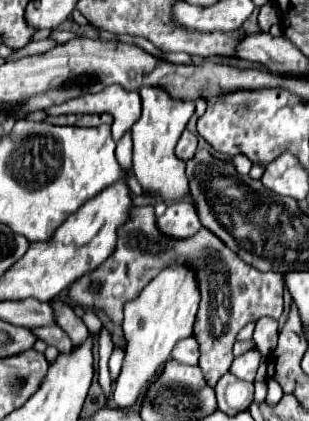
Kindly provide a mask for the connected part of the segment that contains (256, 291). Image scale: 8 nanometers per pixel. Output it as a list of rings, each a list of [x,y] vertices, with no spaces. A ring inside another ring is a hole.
[[[132,206],[128,212],[128,220],[118,228],[118,240],[114,252],[94,268],[94,272],[84,274],[68,288],[68,304],[102,310],[114,324],[122,324],[124,304],[134,300],[142,288],[158,276],[164,268],[170,266],[186,266],[196,274],[196,282],[202,294],[194,338],[200,342],[202,356],[200,368],[206,374],[208,384],[216,386],[220,376],[228,372],[232,366],[232,346],[236,342],[236,334],[248,324],[256,322],[262,316],[280,318],[282,314],[282,294],[284,294],[284,274],[282,272],[260,272],[254,266],[246,264],[232,252],[212,230],[200,228],[190,238],[172,238],[158,230],[154,208],[152,206]],[[90,282],[100,282],[102,290],[98,294],[90,294]]]

